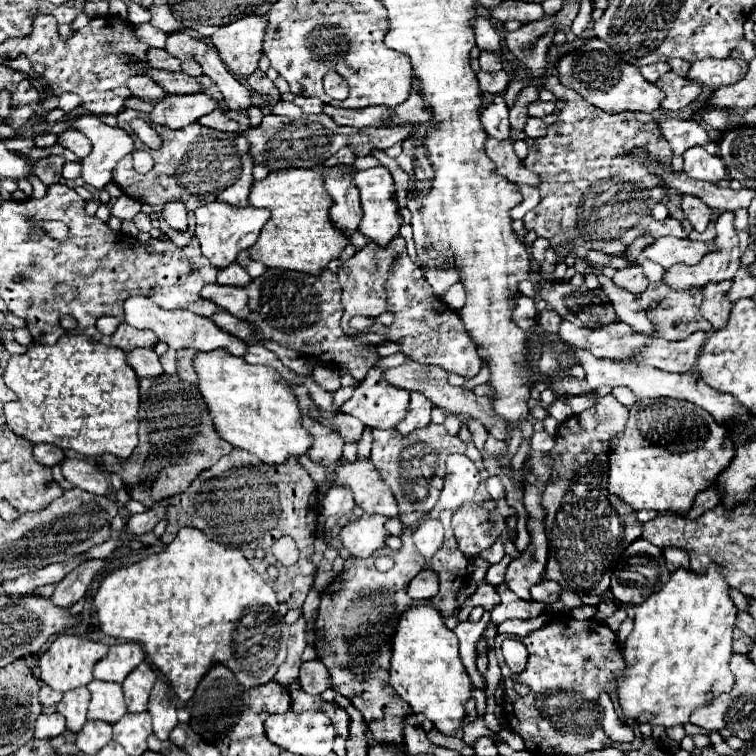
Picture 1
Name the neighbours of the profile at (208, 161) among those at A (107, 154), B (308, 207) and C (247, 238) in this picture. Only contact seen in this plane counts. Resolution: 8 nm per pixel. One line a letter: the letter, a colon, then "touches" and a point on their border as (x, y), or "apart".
A: touches (116, 166)
B: touches (249, 192)
C: touches (220, 201)

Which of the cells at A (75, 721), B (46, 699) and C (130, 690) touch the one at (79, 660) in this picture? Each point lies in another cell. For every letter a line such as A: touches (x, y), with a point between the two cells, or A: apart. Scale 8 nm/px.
A: touches (74, 688)
B: touches (51, 688)
C: apart

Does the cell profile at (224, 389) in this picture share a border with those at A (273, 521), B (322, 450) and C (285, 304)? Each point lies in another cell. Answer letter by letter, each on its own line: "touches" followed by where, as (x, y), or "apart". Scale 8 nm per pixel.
A: touches (261, 460)
B: touches (307, 432)
C: apart

